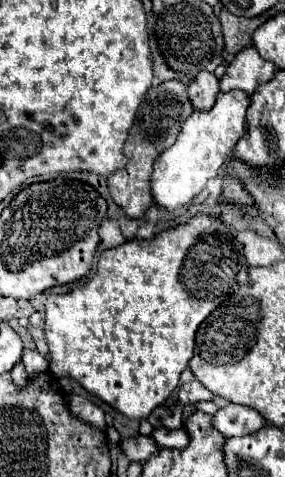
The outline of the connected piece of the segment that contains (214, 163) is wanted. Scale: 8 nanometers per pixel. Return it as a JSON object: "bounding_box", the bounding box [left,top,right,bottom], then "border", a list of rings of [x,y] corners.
{"bounding_box":[152,92,250,210],"border":[[[220,92],[216,104],[210,110],[194,112],[182,124],[178,140],[154,160],[154,174],[152,174],[152,196],[154,202],[174,210],[182,204],[188,204],[196,194],[200,194],[206,182],[218,176],[222,162],[230,156],[234,144],[242,138],[246,128],[246,108],[250,104],[250,96],[246,92]]]}

